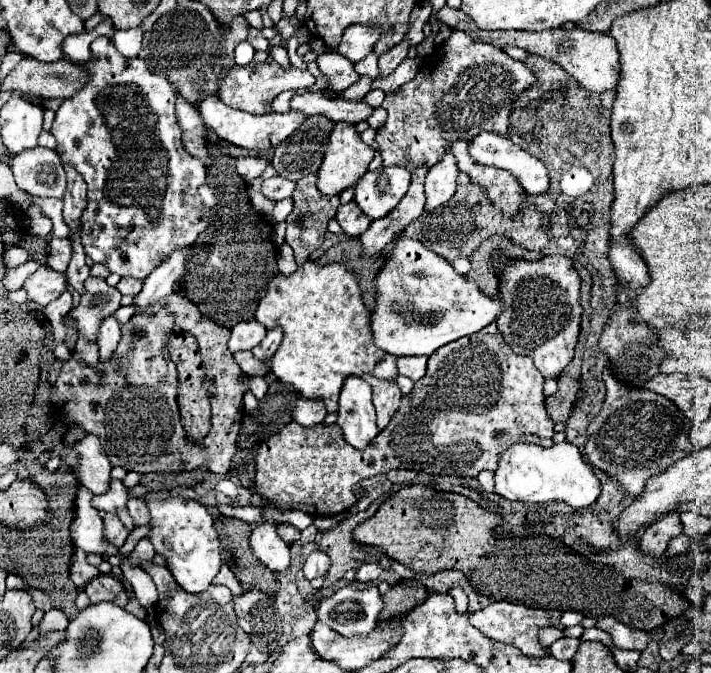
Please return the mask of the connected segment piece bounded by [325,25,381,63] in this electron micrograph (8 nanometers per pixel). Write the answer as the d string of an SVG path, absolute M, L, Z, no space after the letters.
M351 25L343 31L341 43L337 43L337 47L325 45L325 51L327 53L339 53L339 55L347 57L349 61L357 63L373 51L373 45L379 37L381 37L379 29L373 29L367 25Z

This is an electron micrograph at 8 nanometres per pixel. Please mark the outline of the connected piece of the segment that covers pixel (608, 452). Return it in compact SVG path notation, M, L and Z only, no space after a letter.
M609 369L603 373L603 381L607 385L607 397L601 415L597 415L587 429L585 451L593 467L603 469L615 479L621 491L637 497L649 477L665 471L693 451L687 437L691 421L669 399L649 389L623 387L621 381L613 379Z

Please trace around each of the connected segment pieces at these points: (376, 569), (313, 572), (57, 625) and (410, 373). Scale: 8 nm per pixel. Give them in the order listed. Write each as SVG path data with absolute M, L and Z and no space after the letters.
M365 563L357 569L357 579L359 581L377 581L381 573L383 573L383 569L379 563Z
M313 551L309 557L307 557L307 561L305 561L305 565L303 565L303 571L305 571L305 577L311 581L311 579L315 579L315 577L323 577L325 573L327 573L327 569L329 569L329 557L323 553L323 551Z
M51 609L51 611L45 613L45 617L41 621L41 633L65 631L67 625L69 625L69 617L61 609Z
M397 357L399 375L409 377L411 381L419 381L427 371L427 359L421 357Z

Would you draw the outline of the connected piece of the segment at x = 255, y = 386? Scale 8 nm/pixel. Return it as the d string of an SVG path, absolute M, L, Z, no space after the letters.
M251 377L251 393L261 401L267 393L267 381L265 377Z

